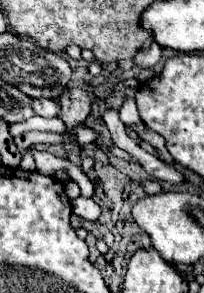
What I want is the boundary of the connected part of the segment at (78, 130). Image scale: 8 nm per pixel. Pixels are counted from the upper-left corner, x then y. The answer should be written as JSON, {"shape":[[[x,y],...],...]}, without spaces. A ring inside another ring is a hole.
{"shape":[[[78,124],[74,127],[73,132],[77,136],[77,141],[82,151],[98,137],[97,132],[85,124]]]}

